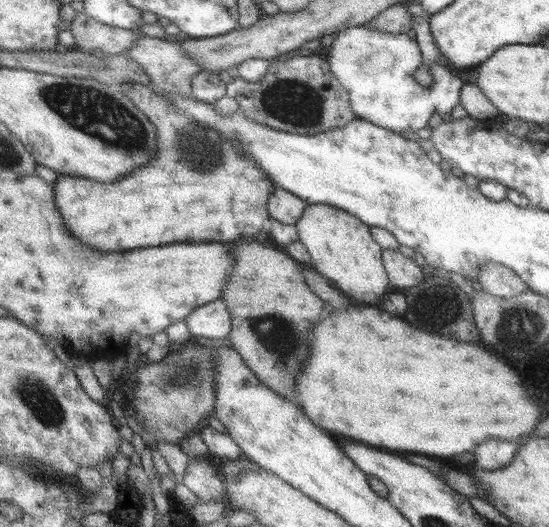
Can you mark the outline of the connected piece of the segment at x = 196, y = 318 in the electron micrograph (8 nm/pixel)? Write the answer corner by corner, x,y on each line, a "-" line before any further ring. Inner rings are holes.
223,298
197,308
187,321
195,337
229,338
234,328
233,314

